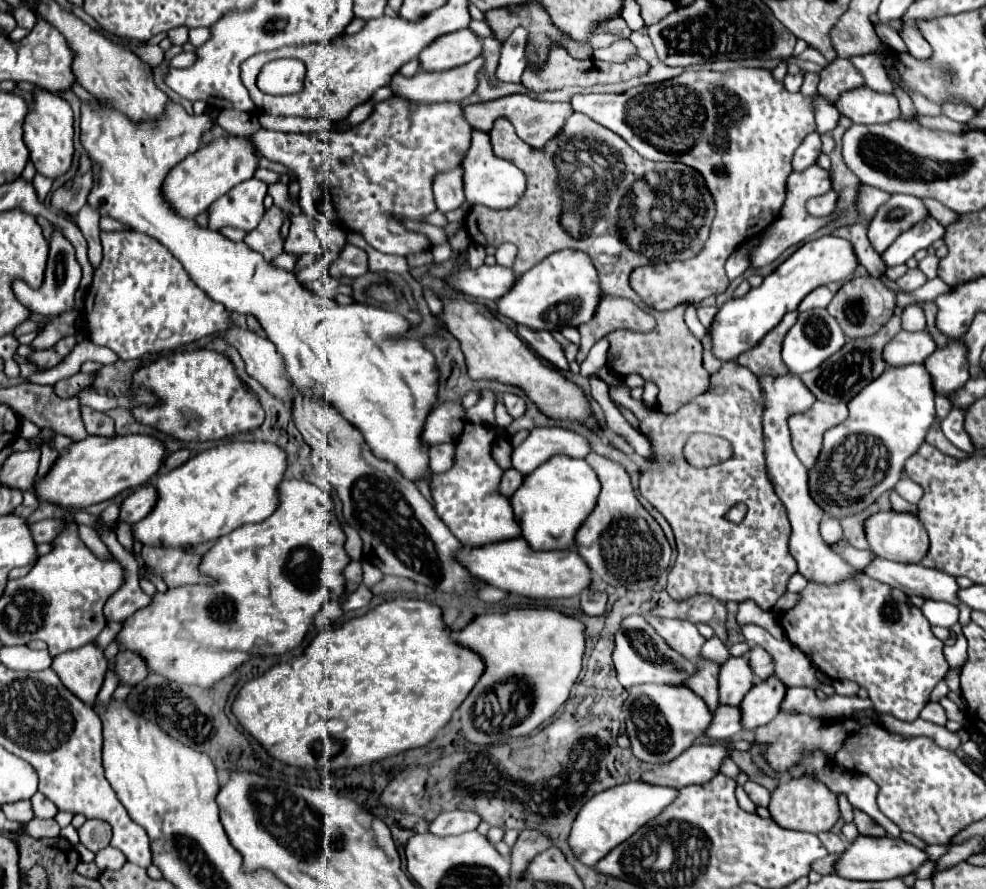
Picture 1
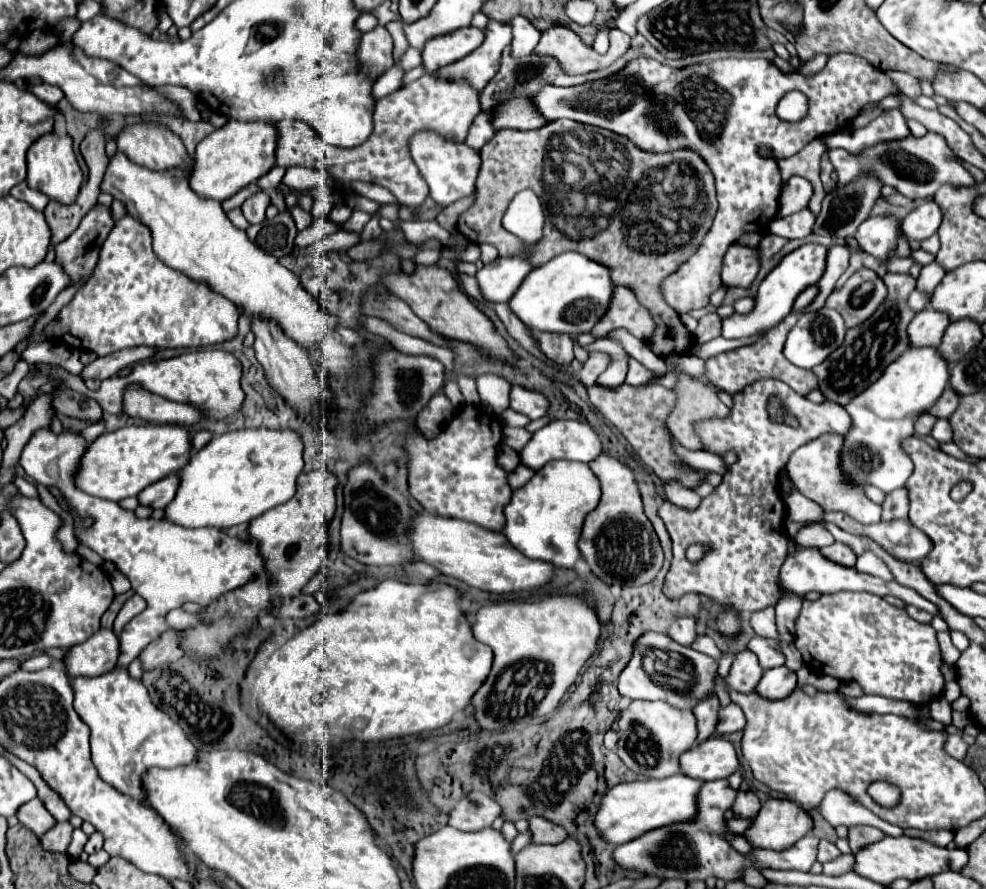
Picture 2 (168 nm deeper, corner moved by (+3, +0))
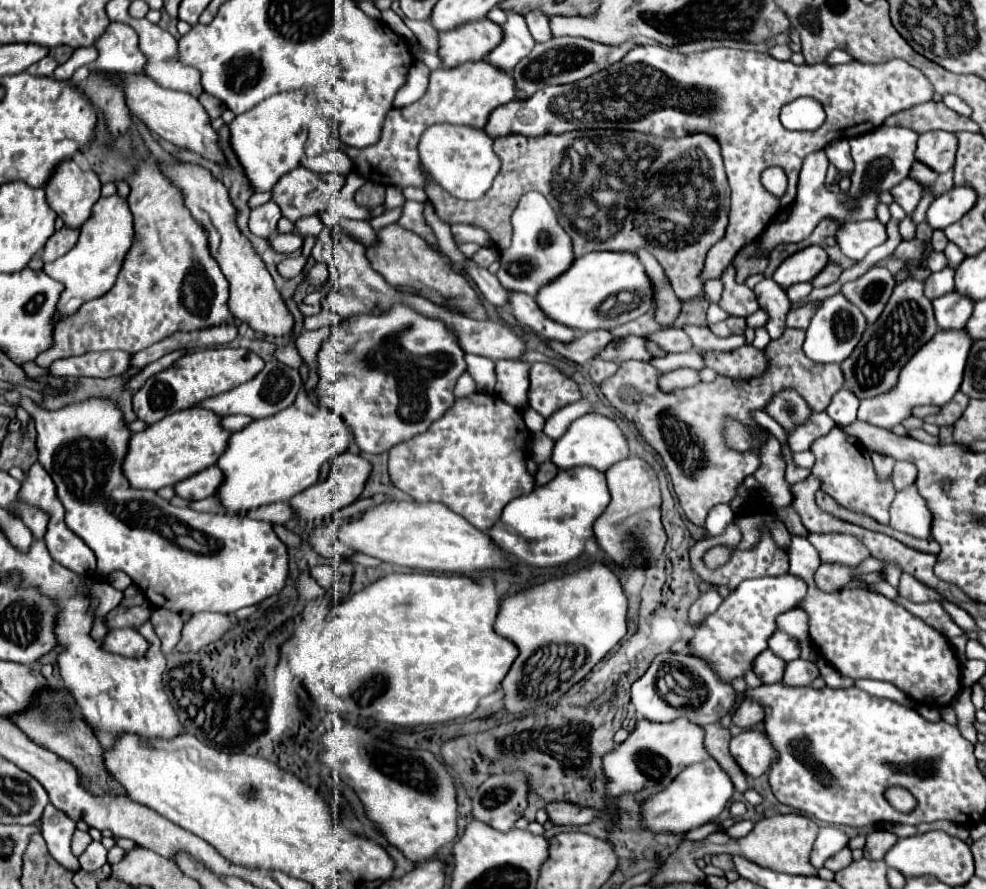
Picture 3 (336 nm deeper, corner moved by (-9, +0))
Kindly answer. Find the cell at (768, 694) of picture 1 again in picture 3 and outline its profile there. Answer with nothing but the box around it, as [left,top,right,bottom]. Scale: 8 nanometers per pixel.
[782,659,818,687]

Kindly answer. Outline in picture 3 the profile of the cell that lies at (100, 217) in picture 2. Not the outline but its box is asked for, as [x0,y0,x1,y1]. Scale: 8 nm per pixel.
[44,195,134,323]

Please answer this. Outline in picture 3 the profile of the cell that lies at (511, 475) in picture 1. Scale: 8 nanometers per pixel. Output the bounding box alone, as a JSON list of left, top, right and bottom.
[534,461,558,485]

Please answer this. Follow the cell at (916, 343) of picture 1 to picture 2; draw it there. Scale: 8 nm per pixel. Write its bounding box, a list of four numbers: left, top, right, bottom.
[908,309,950,347]

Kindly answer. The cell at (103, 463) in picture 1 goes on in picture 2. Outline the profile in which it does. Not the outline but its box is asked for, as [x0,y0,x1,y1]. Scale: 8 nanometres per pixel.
[76,423,192,501]

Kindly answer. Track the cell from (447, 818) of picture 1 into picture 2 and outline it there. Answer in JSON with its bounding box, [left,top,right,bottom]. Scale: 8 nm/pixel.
[448,791,500,831]

